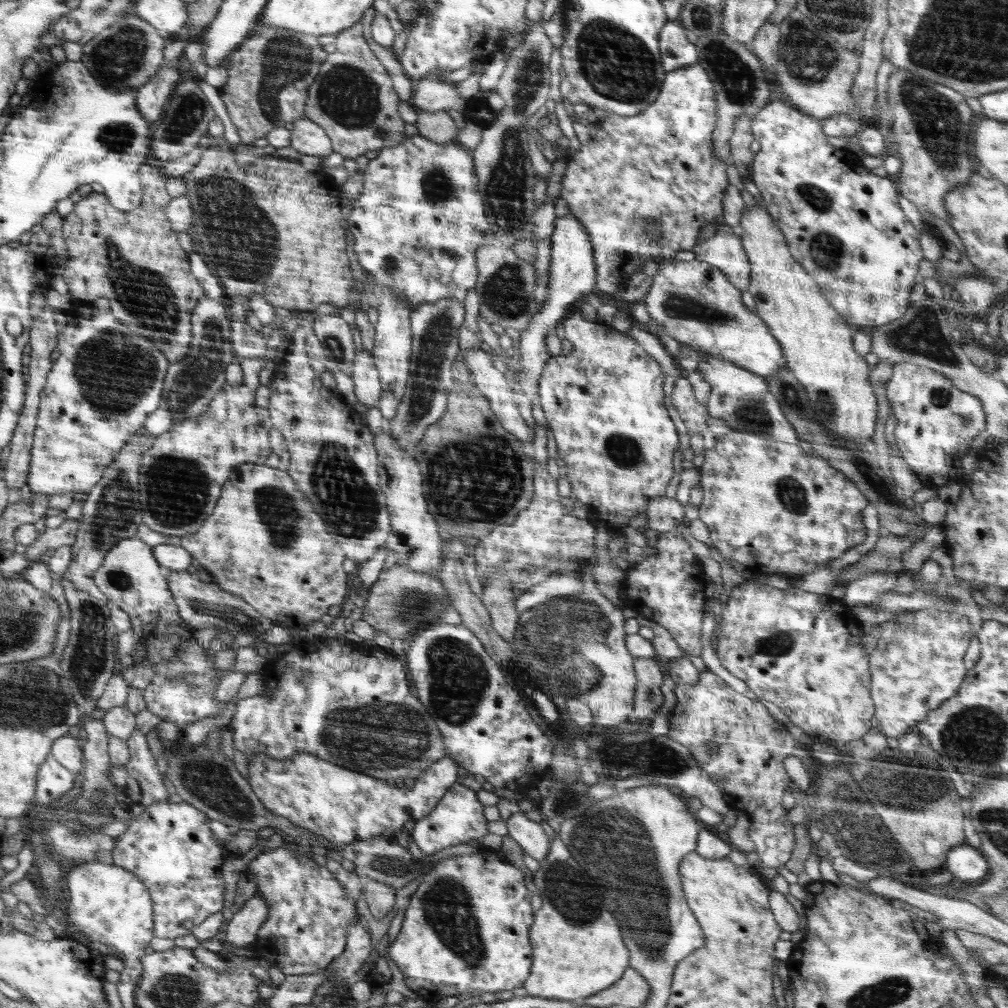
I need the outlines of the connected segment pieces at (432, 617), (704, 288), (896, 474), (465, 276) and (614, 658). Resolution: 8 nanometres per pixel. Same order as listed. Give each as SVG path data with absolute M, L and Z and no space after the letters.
M395 565L388 568L388 570L382 570L377 582L372 585L368 588L370 594L366 600L366 605L360 607L361 619L366 620L370 626L373 626L376 634L385 632L393 640L399 638L405 643L414 633L440 621L439 614L441 610L445 607L444 605L449 604L447 592L434 573L418 572Z
M675 258L659 259L659 270L653 276L650 291L643 300L650 314L650 322L658 326L658 333L667 334L676 341L688 345L698 356L713 356L733 362L758 376L772 376L787 367L782 347L770 332L770 327L742 302L741 291L729 282L727 276L707 262L693 259L676 261Z
M888 444L888 452L890 452L890 468L891 478L895 481L895 495L900 502L909 503L914 494L918 493L924 486L916 475L916 472L910 469L910 466L902 460L892 450Z
M413 135L405 137L398 146L386 147L379 150L378 157L370 159L368 167L363 172L363 189L354 201L349 204L350 233L354 236L354 254L358 258L358 264L364 268L365 272L369 272L371 277L382 286L389 286L396 294L401 294L405 298L405 303L411 309L416 308L419 304L425 302L436 302L443 298L453 298L458 302L464 302L468 291L475 288L477 281L477 262L476 255L480 246L488 246L492 244L494 236L490 232L490 224L486 218L484 210L482 210L482 198L476 192L478 186L477 175L475 174L475 164L473 156L461 144L453 140L446 144L438 144L432 142L425 136Z
M590 581L586 582L585 589L582 590L577 596L564 595L552 597L550 600L529 608L528 610L521 612L517 622L516 632L513 638L512 647L515 653L519 656L520 662L524 663L524 666L528 666L528 676L532 680L522 680L522 682L532 682L528 686L536 686L536 688L541 688L538 692L546 694L550 700L554 700L554 690L558 688L558 692L564 694L564 698L576 699L576 694L578 698L589 706L593 718L593 724L598 726L618 726L629 722L629 719L633 714L633 698L635 695L635 687L637 686L637 678L635 675L635 670L633 667L634 657L628 652L627 646L625 645L625 638L627 637L626 631L624 630L624 623L626 618L622 615L622 611L614 606L614 602L609 601L604 595L599 592L597 588L593 587Z

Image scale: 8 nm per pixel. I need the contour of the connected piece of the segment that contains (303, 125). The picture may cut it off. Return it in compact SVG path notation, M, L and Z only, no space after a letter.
M304 116L292 122L294 129L291 131L290 146L310 156L325 158L333 152L332 139L328 132L319 123Z

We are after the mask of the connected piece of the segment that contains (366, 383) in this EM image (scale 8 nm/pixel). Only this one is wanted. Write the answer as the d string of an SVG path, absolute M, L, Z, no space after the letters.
M363 348L349 367L357 400L368 409L378 406L382 389L373 355Z

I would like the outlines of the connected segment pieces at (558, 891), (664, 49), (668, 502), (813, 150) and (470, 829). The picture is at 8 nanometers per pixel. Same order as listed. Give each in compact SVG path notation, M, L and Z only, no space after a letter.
M556 836L551 840L546 858L533 874L533 882L543 903L540 910L535 912L529 931L533 962L528 979L523 985L528 995L582 1001L618 982L629 967L629 951L622 942L622 933L604 906L604 896L598 890L598 884L582 870L560 837Z
M679 20L667 21L659 34L659 51L665 73L698 62L696 44L690 43Z
M652 498L646 508L647 528L656 532L667 533L678 525L687 522L684 505L674 498Z
M770 101L755 114L751 123L752 134L756 142L760 144L760 151L754 155L753 163L751 164L751 181L760 190L760 196L764 200L765 209L769 212L778 230L782 232L784 239L786 239L788 250L791 252L794 260L800 263L808 274L811 274L812 278L822 289L824 297L831 303L832 308L835 308L836 312L839 312L849 325L877 327L898 320L911 304L909 296L917 282L917 277L919 276L917 273L918 264L922 262L924 255L919 243L921 234L914 228L900 208L898 204L899 191L896 191L894 182L888 179L887 176L880 177L867 170L859 157L848 146L828 139L824 134L821 120L800 112L798 108L795 108L787 101Z
M455 782L426 818L416 820L409 825L411 838L418 844L425 859L430 861L432 855L442 848L479 840L489 833L486 827L487 820L484 817L484 805L478 801L476 793Z

